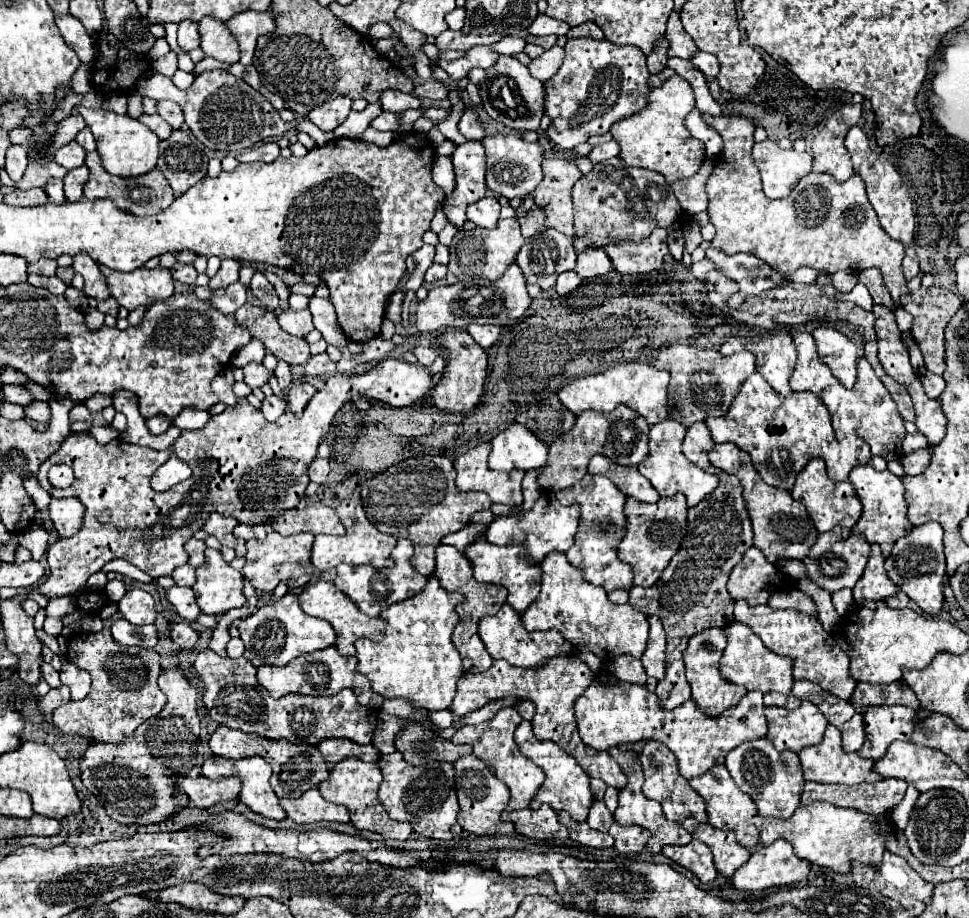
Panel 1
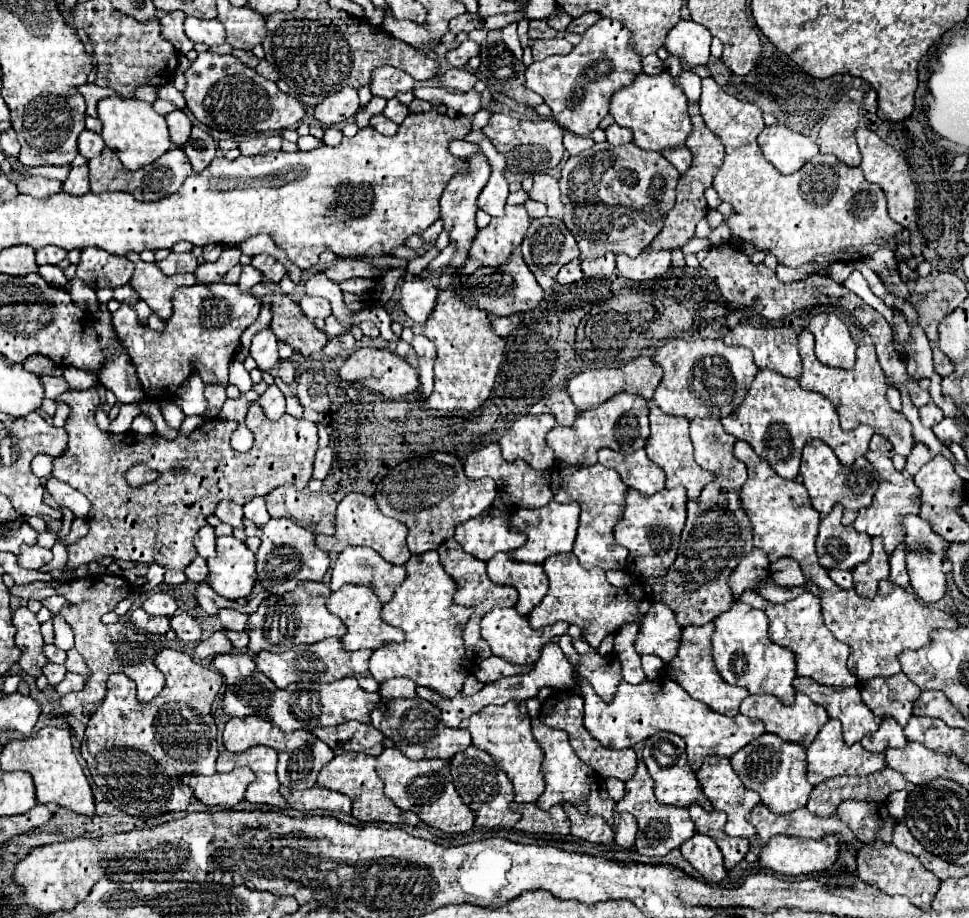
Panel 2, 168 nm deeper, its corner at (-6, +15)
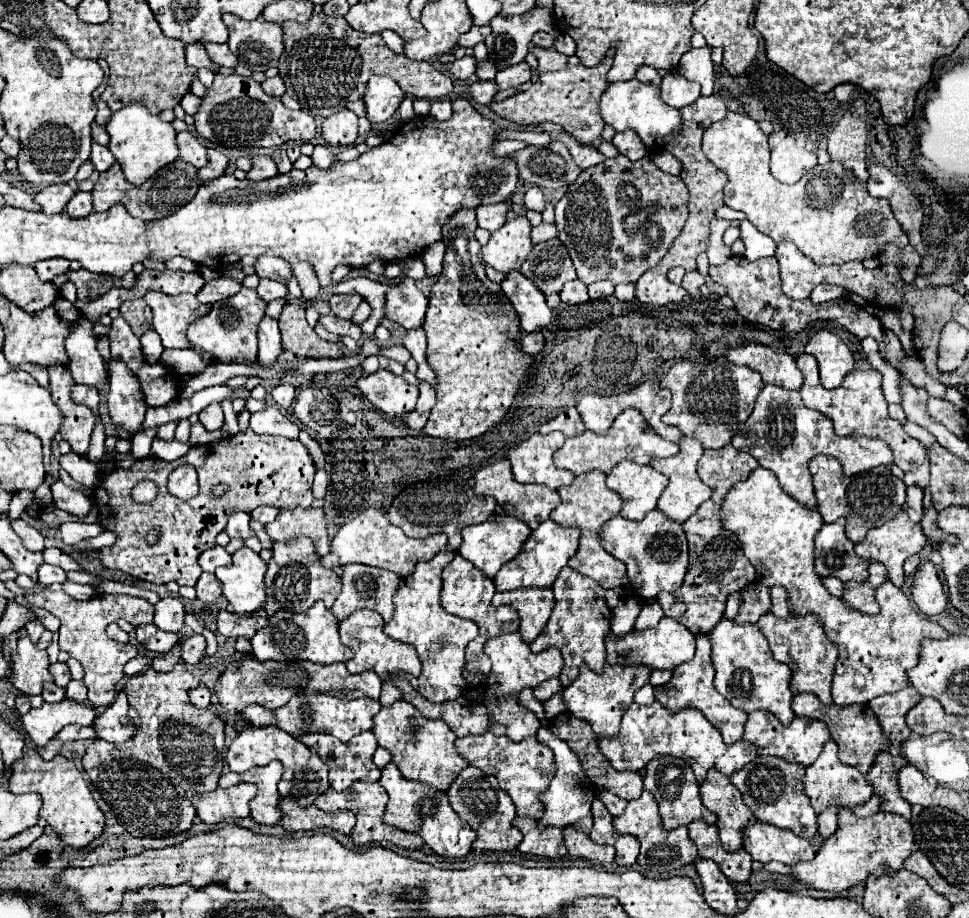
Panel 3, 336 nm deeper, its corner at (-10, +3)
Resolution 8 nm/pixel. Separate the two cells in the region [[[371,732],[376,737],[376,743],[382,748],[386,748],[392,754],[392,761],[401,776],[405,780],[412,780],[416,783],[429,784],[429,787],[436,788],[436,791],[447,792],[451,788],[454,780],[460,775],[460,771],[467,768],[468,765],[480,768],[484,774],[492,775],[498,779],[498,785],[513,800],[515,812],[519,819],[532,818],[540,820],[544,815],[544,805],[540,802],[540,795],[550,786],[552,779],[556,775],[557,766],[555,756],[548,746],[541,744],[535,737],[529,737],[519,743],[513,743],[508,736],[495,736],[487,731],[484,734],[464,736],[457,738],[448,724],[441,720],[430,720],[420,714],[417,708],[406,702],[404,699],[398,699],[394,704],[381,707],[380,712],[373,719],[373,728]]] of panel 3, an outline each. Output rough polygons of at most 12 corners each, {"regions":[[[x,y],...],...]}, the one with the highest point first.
{"regions":[[[398,699],[371,732],[405,780],[447,792],[469,763],[448,724]],[[535,737],[457,738],[458,755],[498,779],[519,819],[540,820],[555,756]]]}

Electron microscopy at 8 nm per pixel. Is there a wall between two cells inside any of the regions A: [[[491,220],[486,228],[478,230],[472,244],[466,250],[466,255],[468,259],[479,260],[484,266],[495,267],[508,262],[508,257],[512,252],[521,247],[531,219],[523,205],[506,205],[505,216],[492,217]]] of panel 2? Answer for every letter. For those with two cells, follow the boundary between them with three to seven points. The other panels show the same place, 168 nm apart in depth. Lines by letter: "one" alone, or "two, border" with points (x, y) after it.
A: one

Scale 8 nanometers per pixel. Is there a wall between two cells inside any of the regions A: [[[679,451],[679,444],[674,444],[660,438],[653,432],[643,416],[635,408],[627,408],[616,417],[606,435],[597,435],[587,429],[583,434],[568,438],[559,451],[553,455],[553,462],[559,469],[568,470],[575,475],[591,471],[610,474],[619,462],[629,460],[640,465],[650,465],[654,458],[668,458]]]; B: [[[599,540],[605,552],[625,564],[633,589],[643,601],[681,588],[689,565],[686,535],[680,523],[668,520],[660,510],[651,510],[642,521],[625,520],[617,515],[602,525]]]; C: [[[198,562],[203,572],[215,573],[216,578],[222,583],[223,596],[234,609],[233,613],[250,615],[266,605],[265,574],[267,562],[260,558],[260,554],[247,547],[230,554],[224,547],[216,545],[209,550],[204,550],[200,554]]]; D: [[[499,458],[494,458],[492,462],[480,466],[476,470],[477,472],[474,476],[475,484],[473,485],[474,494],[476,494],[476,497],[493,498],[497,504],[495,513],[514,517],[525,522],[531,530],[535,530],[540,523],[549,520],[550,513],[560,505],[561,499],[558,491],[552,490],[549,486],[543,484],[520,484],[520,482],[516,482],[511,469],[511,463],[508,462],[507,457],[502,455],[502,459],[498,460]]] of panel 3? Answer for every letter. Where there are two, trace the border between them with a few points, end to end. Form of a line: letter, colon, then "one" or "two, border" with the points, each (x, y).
A: one
B: one
C: two, border (231, 554), (231, 564), (221, 566), (215, 572)
D: one

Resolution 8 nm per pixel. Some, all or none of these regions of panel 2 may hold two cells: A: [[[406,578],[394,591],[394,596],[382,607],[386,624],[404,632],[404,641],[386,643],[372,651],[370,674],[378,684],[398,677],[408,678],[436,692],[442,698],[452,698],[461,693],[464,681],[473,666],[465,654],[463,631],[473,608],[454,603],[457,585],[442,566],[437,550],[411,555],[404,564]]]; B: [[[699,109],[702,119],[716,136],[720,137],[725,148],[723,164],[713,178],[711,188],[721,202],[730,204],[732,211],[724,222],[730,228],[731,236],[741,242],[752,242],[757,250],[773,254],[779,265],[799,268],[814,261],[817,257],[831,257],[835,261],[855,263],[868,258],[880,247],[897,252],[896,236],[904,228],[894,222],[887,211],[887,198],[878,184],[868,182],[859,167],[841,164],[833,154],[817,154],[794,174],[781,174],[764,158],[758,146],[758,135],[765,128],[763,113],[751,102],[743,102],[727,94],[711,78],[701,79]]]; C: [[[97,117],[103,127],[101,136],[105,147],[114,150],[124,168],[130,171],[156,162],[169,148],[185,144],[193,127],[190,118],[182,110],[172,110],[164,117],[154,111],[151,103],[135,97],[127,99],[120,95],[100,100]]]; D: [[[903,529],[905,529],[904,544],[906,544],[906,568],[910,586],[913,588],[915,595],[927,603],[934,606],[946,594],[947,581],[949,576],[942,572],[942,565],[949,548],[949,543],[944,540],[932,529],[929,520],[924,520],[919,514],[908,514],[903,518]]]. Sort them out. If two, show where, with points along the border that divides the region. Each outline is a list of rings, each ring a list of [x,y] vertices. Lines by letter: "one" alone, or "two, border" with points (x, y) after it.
A: one
B: one
C: two, border (165, 117), (168, 135), (174, 145)
D: one

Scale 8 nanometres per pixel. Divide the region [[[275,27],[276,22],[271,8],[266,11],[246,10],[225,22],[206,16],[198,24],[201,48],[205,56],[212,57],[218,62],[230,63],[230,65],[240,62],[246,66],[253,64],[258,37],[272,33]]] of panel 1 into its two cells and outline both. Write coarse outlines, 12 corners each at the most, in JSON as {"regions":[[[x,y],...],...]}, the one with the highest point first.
{"regions":[[[271,8],[246,10],[225,24],[239,43],[239,62],[253,64],[258,37],[276,27]],[[206,16],[198,29],[205,56],[230,65],[241,58],[225,22]]]}

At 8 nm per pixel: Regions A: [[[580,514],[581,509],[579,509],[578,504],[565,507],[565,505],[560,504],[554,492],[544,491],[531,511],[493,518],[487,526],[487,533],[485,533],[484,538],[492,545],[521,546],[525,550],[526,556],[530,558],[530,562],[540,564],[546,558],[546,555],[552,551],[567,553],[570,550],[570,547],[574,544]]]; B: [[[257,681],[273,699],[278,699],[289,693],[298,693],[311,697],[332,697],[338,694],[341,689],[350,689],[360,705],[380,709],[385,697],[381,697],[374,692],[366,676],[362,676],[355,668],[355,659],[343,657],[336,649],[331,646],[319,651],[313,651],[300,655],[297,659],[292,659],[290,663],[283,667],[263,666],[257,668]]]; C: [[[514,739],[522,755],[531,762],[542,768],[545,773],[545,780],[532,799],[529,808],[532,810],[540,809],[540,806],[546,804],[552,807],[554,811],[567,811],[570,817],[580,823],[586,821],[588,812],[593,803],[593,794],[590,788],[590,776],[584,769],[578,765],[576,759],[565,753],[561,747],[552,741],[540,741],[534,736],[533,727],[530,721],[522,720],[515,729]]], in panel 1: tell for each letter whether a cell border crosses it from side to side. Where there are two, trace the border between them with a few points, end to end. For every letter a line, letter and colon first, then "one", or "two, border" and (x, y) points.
A: one
B: one
C: one

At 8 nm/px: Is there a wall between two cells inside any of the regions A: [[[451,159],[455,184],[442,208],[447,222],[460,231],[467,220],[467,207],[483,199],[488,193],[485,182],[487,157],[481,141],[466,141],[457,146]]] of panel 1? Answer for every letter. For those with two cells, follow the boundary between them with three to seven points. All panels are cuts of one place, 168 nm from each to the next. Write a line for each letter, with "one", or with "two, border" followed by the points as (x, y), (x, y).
A: one

